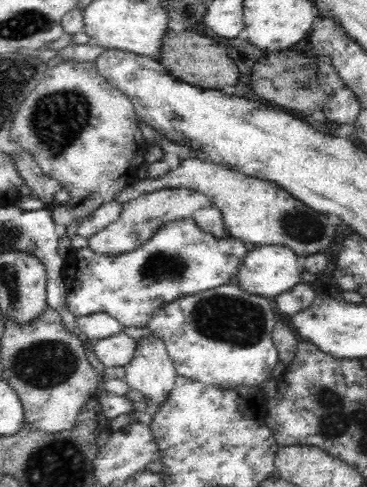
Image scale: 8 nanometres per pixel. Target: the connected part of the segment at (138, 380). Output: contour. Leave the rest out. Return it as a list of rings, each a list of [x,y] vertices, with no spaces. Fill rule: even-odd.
[[[156,336],[138,342],[136,357],[125,367],[124,380],[130,388],[142,392],[146,406],[158,410],[168,400],[177,372],[166,346]]]

